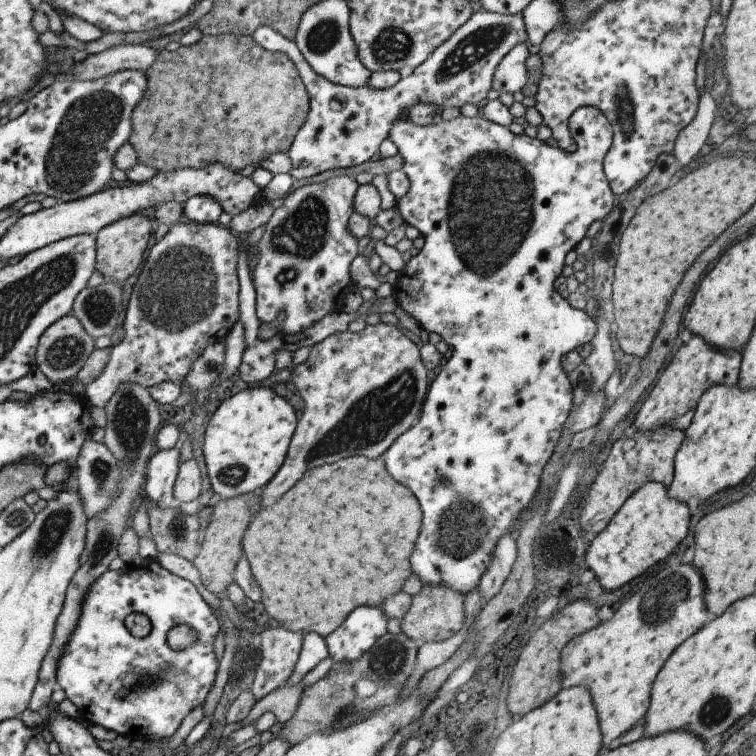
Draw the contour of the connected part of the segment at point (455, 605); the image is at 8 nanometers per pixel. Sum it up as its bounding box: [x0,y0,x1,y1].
[400,585,463,644]

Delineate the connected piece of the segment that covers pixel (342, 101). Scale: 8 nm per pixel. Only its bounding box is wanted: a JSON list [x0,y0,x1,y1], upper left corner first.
[249,9,528,180]

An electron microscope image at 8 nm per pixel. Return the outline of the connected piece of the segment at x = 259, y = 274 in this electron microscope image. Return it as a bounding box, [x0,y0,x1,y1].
[251,175,358,335]

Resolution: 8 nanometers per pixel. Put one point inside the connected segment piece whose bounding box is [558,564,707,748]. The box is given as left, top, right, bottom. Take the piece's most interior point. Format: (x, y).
(617, 660)

